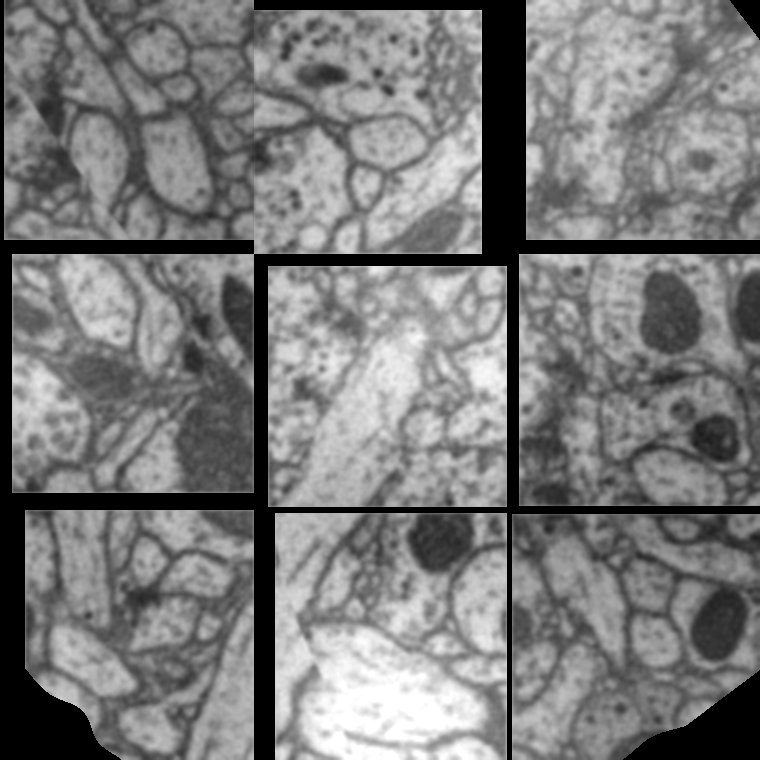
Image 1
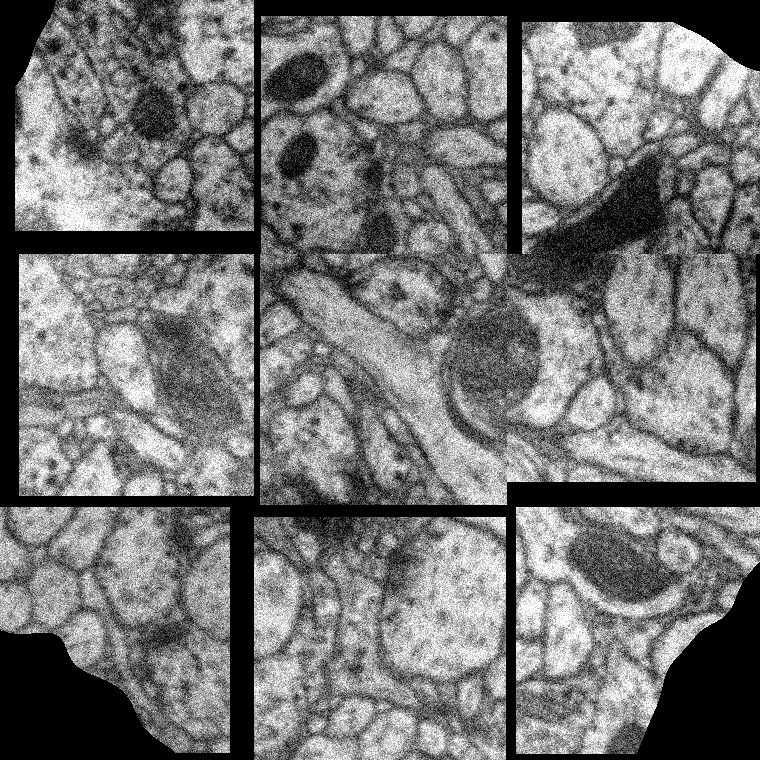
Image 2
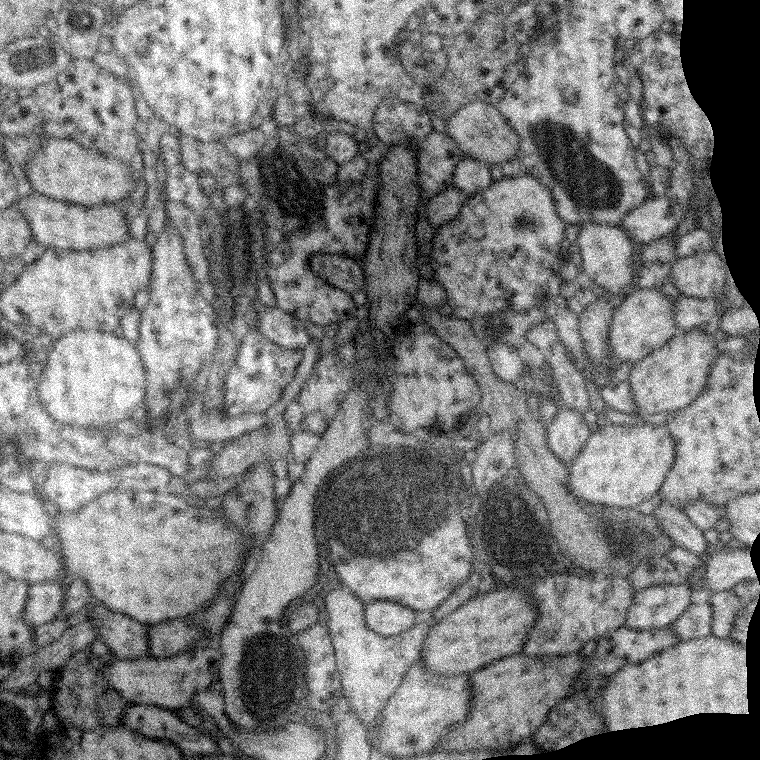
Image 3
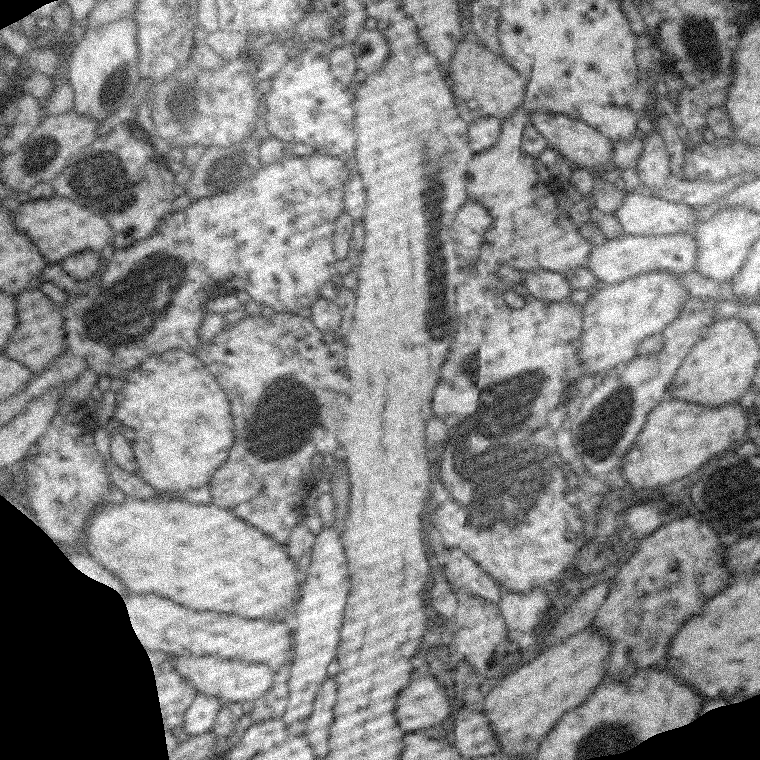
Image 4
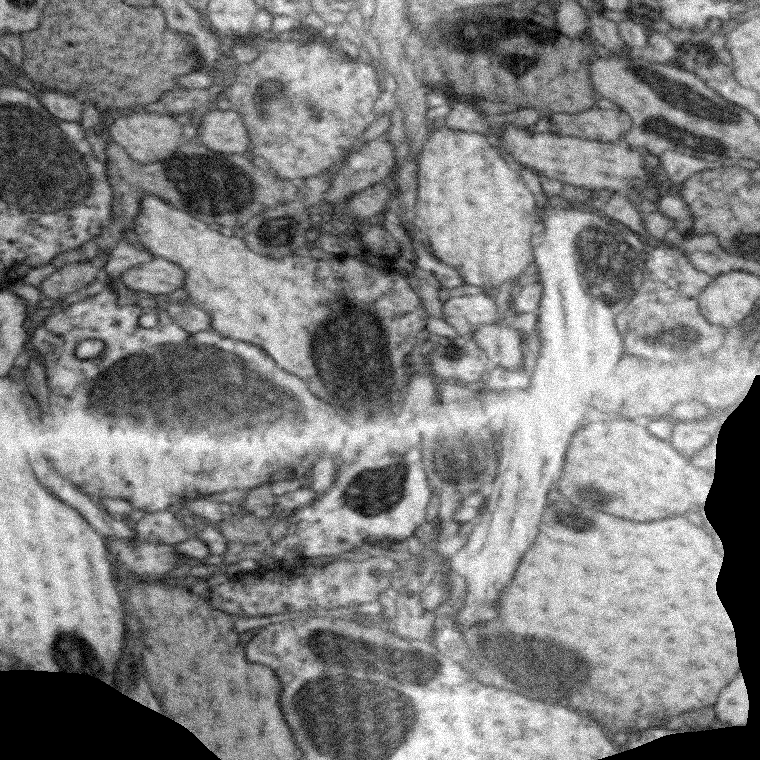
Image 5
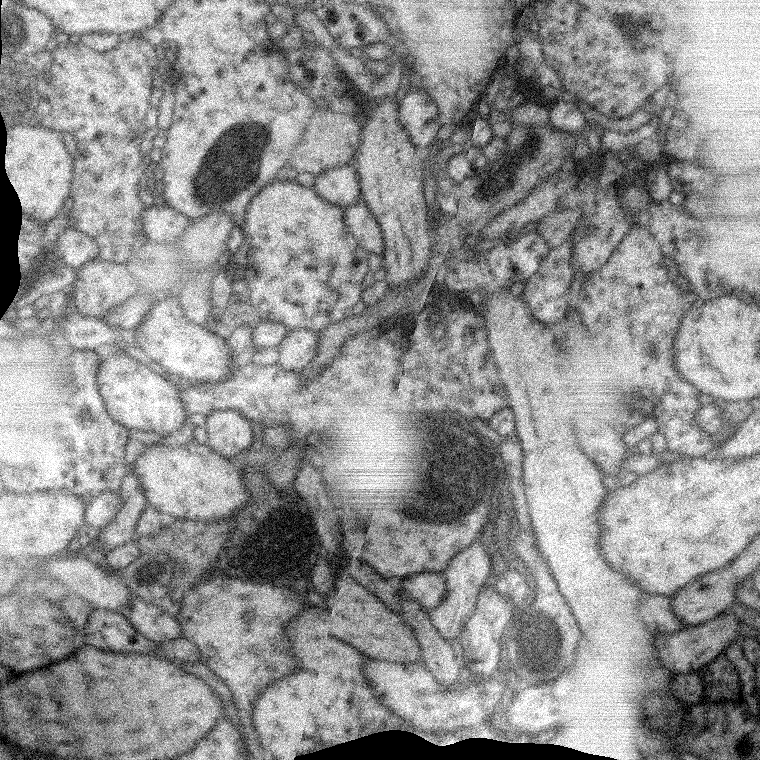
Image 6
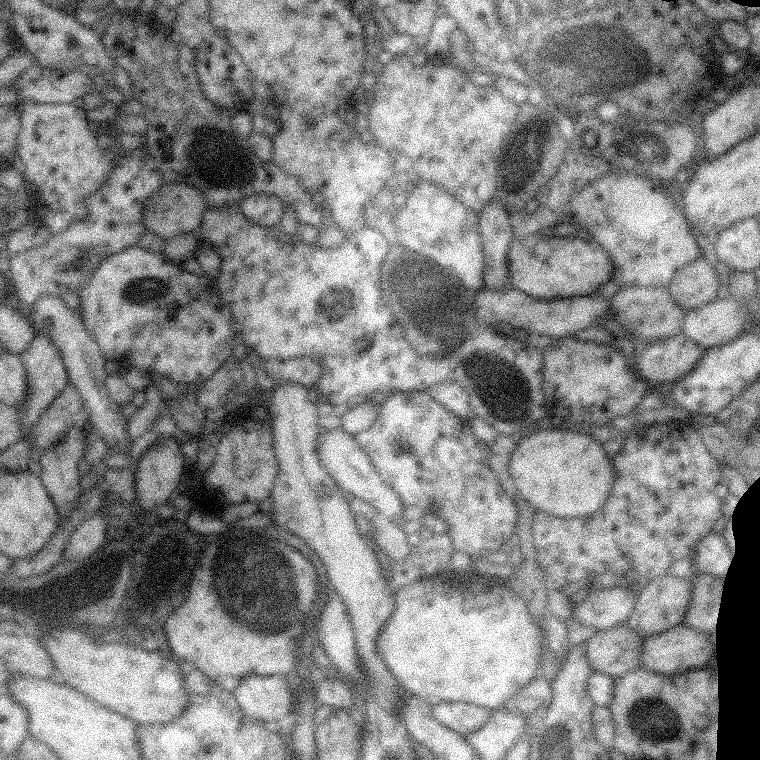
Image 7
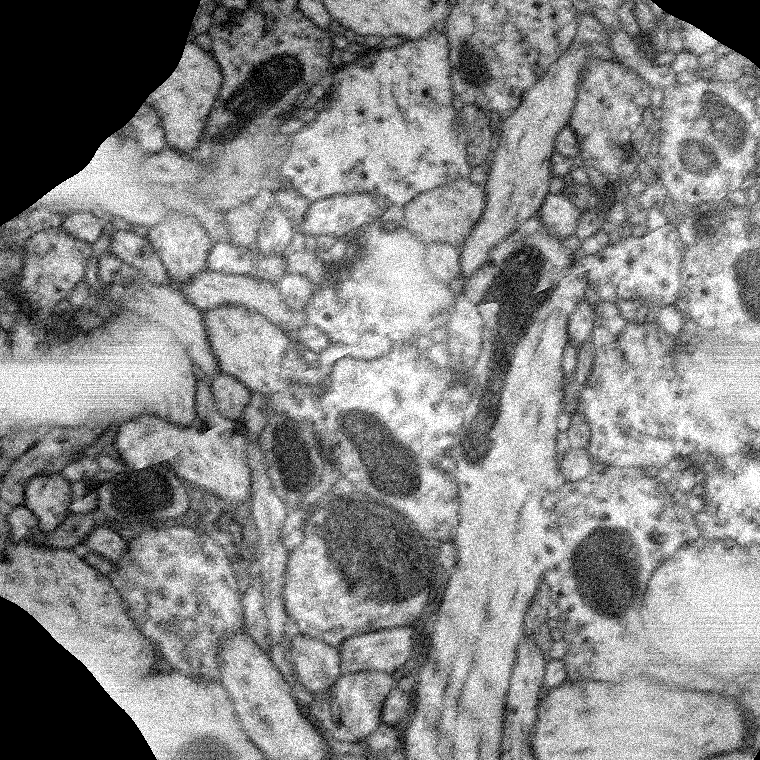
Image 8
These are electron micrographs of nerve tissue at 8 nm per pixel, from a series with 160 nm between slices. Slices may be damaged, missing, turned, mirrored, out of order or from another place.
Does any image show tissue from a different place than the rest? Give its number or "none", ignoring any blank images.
5

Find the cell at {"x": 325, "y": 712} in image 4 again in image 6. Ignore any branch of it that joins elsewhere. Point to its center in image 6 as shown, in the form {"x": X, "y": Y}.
{"x": 655, "y": 611}

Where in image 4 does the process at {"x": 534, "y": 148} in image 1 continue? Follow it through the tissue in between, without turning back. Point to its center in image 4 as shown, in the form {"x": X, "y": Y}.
{"x": 371, "y": 51}

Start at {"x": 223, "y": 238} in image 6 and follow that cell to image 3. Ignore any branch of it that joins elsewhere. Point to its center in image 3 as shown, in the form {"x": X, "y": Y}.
{"x": 606, "y": 253}

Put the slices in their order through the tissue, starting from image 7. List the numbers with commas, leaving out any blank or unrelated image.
7, 2, 3, 6, 1, 8, 4

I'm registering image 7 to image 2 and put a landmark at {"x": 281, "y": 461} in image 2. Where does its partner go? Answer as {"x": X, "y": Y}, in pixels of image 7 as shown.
{"x": 453, "y": 426}

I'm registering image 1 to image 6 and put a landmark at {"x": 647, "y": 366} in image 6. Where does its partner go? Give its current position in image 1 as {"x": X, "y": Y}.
{"x": 425, "y": 537}

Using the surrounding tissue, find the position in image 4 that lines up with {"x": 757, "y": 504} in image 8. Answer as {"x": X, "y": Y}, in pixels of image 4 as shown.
{"x": 154, "y": 313}

